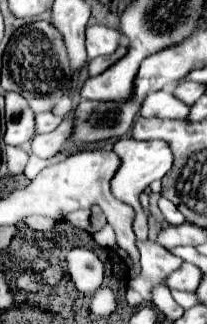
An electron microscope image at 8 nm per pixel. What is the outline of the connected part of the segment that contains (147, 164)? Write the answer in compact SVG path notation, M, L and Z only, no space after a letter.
M121 138L115 142L113 150L119 154L121 158L121 168L119 172L115 174L113 182L111 182L111 190L115 194L115 198L121 198L123 202L131 204L139 214L143 212L141 208L141 202L139 202L139 194L153 182L153 180L161 180L173 166L173 154L171 154L171 148L167 146L167 142L163 140L149 140L149 142L139 142L135 138Z

